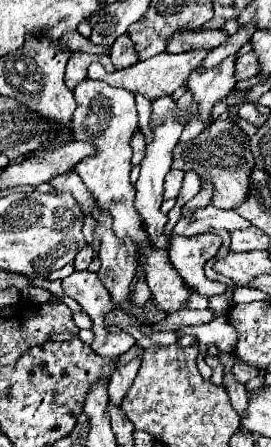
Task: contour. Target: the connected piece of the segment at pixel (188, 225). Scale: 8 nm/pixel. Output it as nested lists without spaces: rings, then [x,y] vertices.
[[[214,205],[196,209],[192,213],[192,217],[180,217],[180,221],[176,223],[174,231],[178,235],[186,235],[186,237],[194,237],[200,233],[208,233],[210,229],[248,229],[248,221],[244,221],[244,217],[240,217],[236,211],[232,209],[218,209]]]

